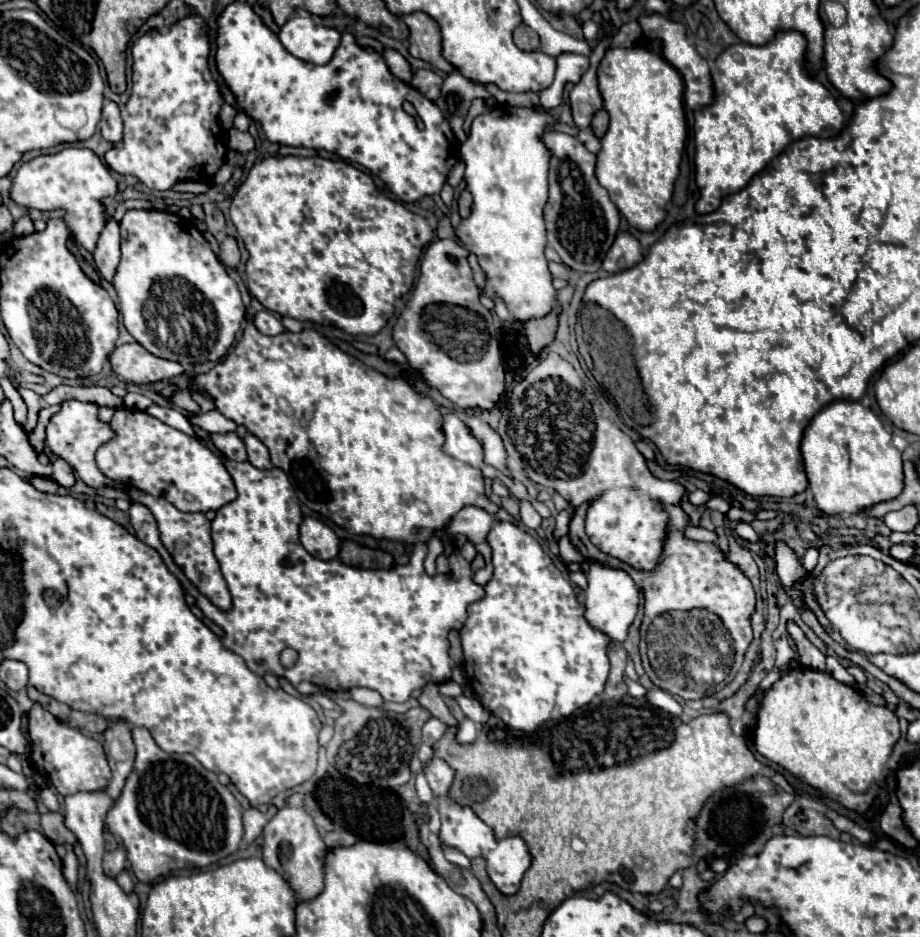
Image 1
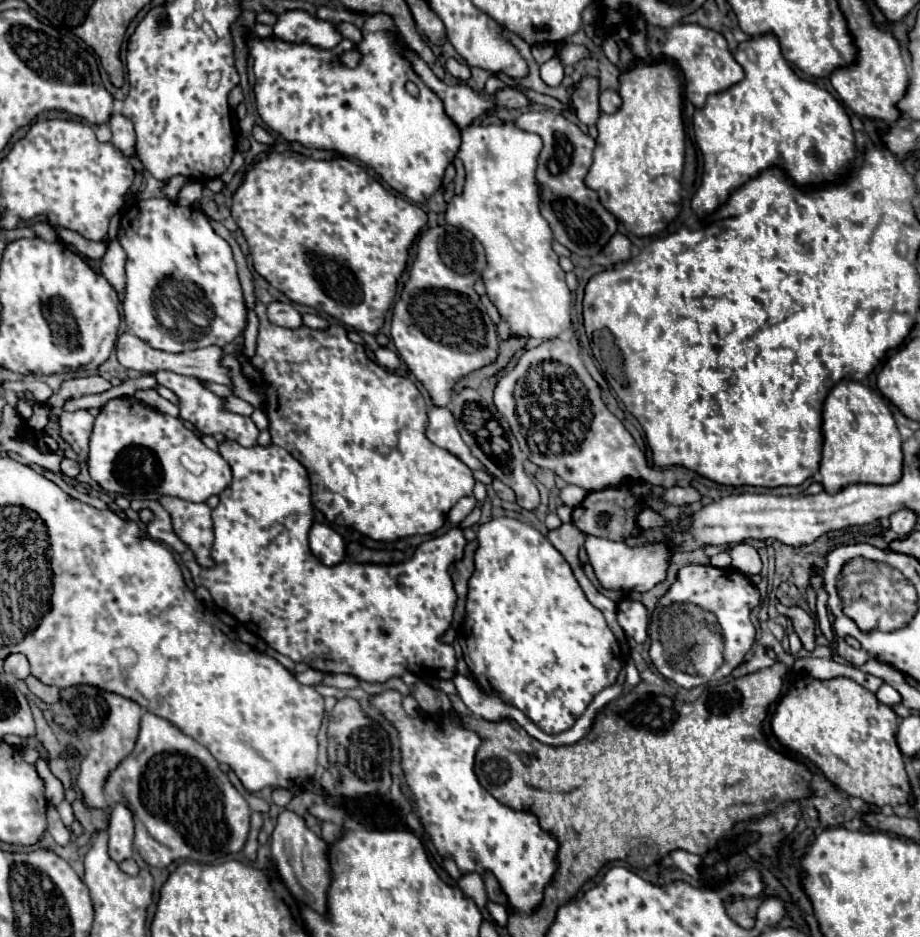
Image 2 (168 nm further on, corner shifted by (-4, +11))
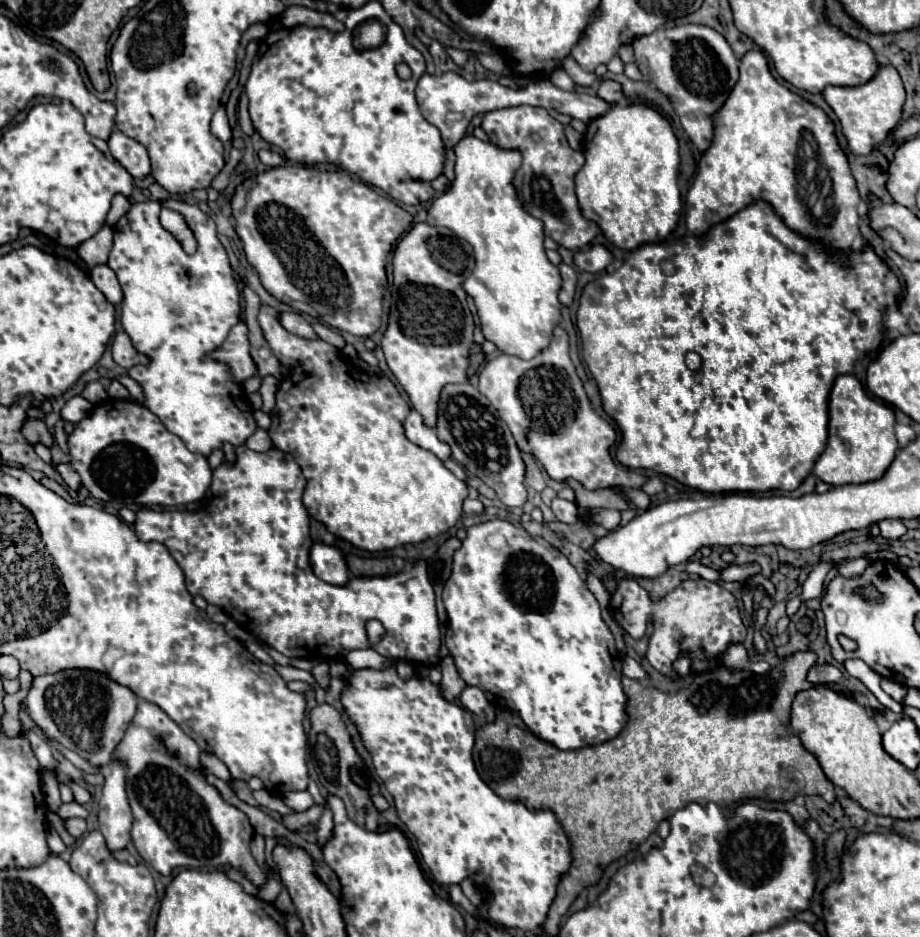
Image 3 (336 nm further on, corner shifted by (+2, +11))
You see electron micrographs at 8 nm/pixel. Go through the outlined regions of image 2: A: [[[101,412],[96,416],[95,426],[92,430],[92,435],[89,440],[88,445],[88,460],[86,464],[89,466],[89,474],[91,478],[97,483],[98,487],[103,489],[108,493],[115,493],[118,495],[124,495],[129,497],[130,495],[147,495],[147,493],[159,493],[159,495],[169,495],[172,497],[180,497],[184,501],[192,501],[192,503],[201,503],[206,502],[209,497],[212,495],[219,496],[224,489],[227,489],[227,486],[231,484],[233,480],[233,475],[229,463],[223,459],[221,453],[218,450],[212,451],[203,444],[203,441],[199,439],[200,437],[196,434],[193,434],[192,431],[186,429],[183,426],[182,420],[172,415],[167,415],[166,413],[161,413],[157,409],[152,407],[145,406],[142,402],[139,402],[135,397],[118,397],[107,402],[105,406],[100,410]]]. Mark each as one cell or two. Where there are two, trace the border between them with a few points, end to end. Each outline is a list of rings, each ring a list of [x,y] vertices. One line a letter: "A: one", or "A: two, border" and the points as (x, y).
A: one

